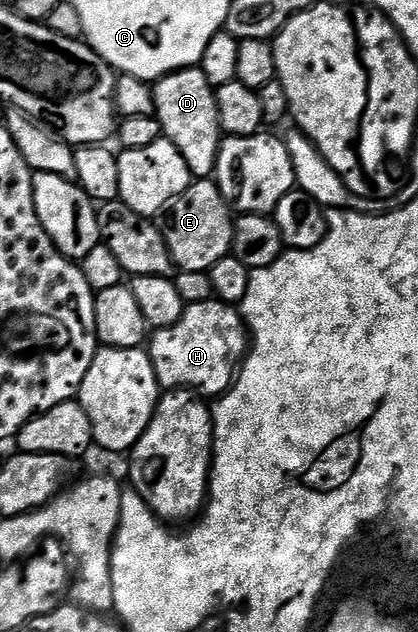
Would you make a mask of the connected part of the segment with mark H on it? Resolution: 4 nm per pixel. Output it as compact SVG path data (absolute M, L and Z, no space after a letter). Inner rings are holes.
M220 300L186 305L183 316L170 326L152 331L147 342L158 387L166 391L192 390L213 400L225 393L237 378L251 345L251 335L236 305Z

